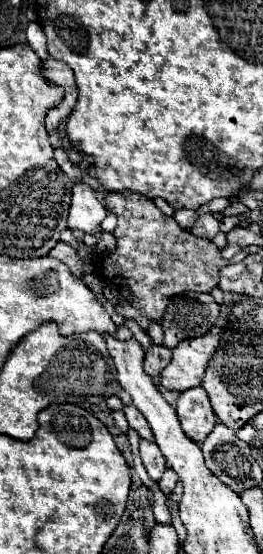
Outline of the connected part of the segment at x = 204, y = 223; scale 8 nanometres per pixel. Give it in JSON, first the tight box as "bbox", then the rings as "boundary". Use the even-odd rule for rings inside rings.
{"bbox":[190,213,218,239],"boundary":[[[204,213],[198,217],[196,225],[190,229],[198,237],[212,239],[218,233],[218,219],[212,217],[212,213]]]}

